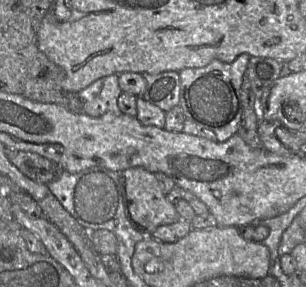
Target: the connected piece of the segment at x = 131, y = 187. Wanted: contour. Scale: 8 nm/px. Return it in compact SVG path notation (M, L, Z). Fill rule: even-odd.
M140 167L121 171L126 195L126 215L133 227L145 235L150 235L158 227L177 222L180 217L174 204L169 202L160 188L157 175Z

